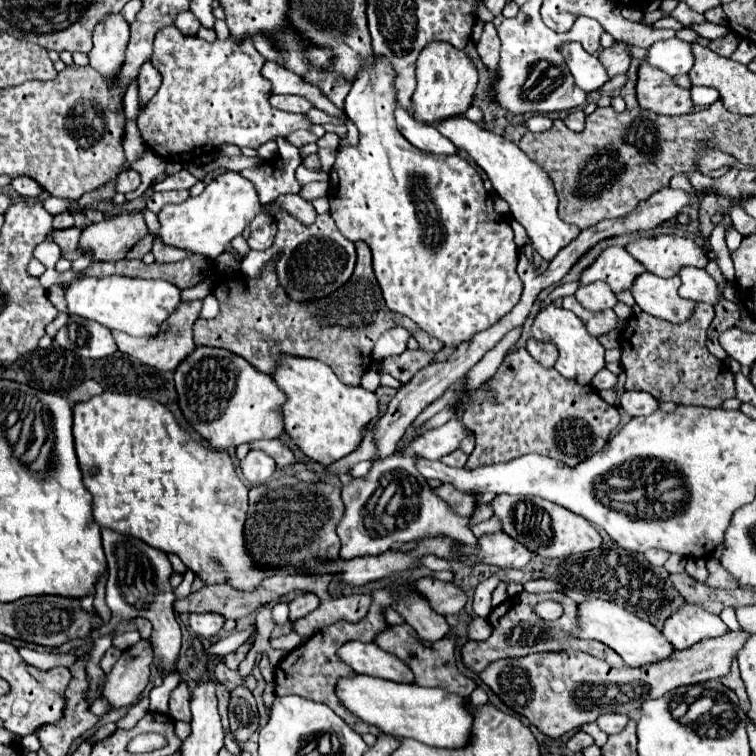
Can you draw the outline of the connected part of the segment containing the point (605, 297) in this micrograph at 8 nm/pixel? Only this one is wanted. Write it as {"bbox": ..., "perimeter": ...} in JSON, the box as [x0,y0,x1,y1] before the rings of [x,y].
{"bbox":[576,282,618,310],"perimeter":[[[592,282],[592,284],[580,286],[576,292],[576,300],[586,310],[606,310],[606,308],[614,308],[618,302],[616,294],[604,282]]]}

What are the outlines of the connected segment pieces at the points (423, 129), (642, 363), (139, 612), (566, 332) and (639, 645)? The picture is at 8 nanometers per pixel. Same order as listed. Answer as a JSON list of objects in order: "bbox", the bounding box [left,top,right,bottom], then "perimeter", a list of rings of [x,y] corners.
[{"bbox":[396,108,456,154],"perimeter":[[[396,108],[396,124],[400,134],[404,134],[404,138],[414,144],[416,148],[424,150],[424,152],[434,152],[434,154],[454,154],[456,146],[442,136],[434,126],[426,126],[420,124],[412,118],[410,112],[406,112],[404,108]]]},{"bbox":[620,302,736,408],"perimeter":[[[698,302],[694,316],[688,320],[688,324],[666,324],[666,320],[654,318],[646,312],[632,316],[630,324],[626,330],[620,334],[620,346],[624,350],[622,354],[622,366],[626,372],[626,388],[628,390],[646,390],[650,392],[656,400],[660,402],[674,402],[674,404],[698,404],[698,406],[708,406],[708,408],[722,408],[724,400],[736,396],[736,386],[734,386],[734,374],[726,370],[724,362],[712,356],[710,362],[710,352],[706,350],[706,330],[710,322],[714,320],[714,308],[710,304]]]},{"bbox":[102,528,182,670],"perimeter":[[[110,528],[102,530],[102,542],[108,560],[106,602],[112,610],[112,616],[126,616],[126,618],[140,616],[150,620],[154,626],[150,642],[154,644],[156,660],[164,670],[170,670],[180,654],[182,636],[174,616],[174,590],[168,582],[172,574],[172,564],[168,556],[162,550],[156,550],[134,536],[126,536]]]},{"bbox":[532,304,606,386],"perimeter":[[[550,304],[542,312],[538,312],[534,318],[534,324],[532,324],[532,336],[540,342],[552,342],[558,348],[560,356],[558,356],[554,368],[562,376],[566,376],[578,384],[590,386],[592,378],[606,366],[604,364],[604,346],[594,336],[588,334],[584,324],[572,312],[568,312],[564,308],[556,308],[554,304]]]},{"bbox":[572,596,674,666],"perimeter":[[[588,596],[582,604],[578,604],[578,626],[572,634],[578,636],[580,640],[598,640],[610,646],[616,654],[622,656],[626,666],[652,664],[652,662],[668,658],[674,652],[670,642],[666,642],[662,632],[656,630],[650,622],[638,618],[636,614],[628,612],[626,608],[610,600],[602,600],[596,596]]]}]

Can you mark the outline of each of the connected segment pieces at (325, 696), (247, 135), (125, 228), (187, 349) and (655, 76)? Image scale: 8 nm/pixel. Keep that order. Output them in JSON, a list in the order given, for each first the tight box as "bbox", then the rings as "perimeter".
[{"bbox":[274,590,404,736],"perimeter":[[[376,590],[372,592],[372,606],[370,606],[370,612],[364,620],[352,624],[352,622],[336,622],[320,632],[316,632],[308,642],[304,642],[300,648],[292,650],[276,668],[276,688],[274,688],[274,694],[278,696],[288,696],[288,694],[296,694],[296,696],[302,696],[306,700],[314,700],[314,702],[322,702],[322,704],[328,704],[354,732],[358,734],[374,734],[374,736],[380,736],[380,728],[372,726],[372,724],[364,724],[364,720],[360,720],[358,716],[352,716],[352,712],[348,712],[348,708],[344,708],[344,704],[340,702],[340,698],[336,696],[336,684],[340,678],[352,678],[356,676],[356,672],[348,666],[344,666],[344,662],[338,658],[338,648],[350,640],[360,640],[360,642],[374,642],[374,638],[384,632],[390,624],[386,622],[384,618],[384,610],[390,608],[394,602],[402,600],[404,598],[404,592],[392,592],[388,594],[388,590]]]},{"bbox":[138,26,312,160],"perimeter":[[[168,26],[156,34],[154,54],[150,62],[158,68],[162,76],[162,86],[158,94],[150,100],[148,108],[144,108],[138,116],[138,128],[142,132],[144,142],[162,158],[192,160],[196,152],[214,150],[222,144],[258,148],[264,142],[288,136],[298,128],[312,128],[312,122],[306,118],[306,114],[290,114],[270,106],[268,98],[272,96],[272,86],[260,74],[260,68],[266,60],[256,52],[250,38],[246,38],[242,44],[236,44],[232,38],[208,44],[198,36],[182,36],[174,26]]]},{"bbox":[78,210,148,262],"perimeter":[[[120,210],[110,220],[90,224],[82,230],[78,250],[92,254],[94,262],[116,262],[126,258],[128,250],[148,234],[140,212]]]},{"bbox":[114,300,202,372],"perimeter":[[[200,300],[180,302],[178,310],[168,318],[166,328],[160,334],[152,336],[152,338],[134,338],[134,336],[128,336],[126,332],[114,332],[114,340],[118,344],[118,350],[128,354],[128,356],[132,356],[132,358],[136,358],[136,360],[140,360],[146,366],[156,368],[156,370],[164,370],[166,372],[166,370],[178,368],[178,364],[196,350],[196,344],[192,340],[192,326],[198,320],[200,308],[202,308]]]},{"bbox":[636,64,694,116],"perimeter":[[[642,64],[638,70],[636,98],[640,108],[664,116],[682,116],[694,110],[690,90],[676,86],[672,76],[660,72],[660,68],[652,68],[650,64]]]}]

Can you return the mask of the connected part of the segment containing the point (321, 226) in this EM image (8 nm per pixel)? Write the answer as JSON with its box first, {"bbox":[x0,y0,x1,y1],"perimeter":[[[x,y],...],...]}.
{"bbox":[240,212,356,300],"perimeter":[[[274,212],[278,234],[270,248],[266,250],[250,250],[246,258],[240,262],[240,270],[248,278],[258,278],[262,266],[270,260],[274,254],[282,254],[276,262],[278,282],[284,286],[290,298],[294,300],[312,300],[312,298],[324,298],[330,292],[338,290],[342,284],[348,282],[352,276],[354,264],[356,264],[356,250],[354,242],[342,236],[342,232],[336,228],[330,214],[316,216],[312,224],[300,224],[300,220],[292,220],[288,212]]]}

